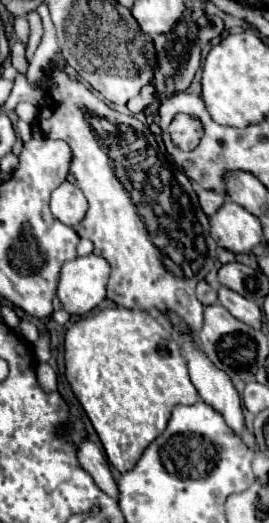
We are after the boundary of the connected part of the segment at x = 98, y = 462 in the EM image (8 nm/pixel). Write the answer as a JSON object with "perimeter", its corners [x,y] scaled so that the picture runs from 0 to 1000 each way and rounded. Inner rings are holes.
{"perimeter":[[[312,837],[290,849],[290,880],[297,880],[297,891],[349,914],[349,922],[364,925],[372,937],[387,937],[416,952],[439,948],[439,929],[409,906],[409,891],[401,891],[394,876],[379,872],[372,857],[342,841]]]}

